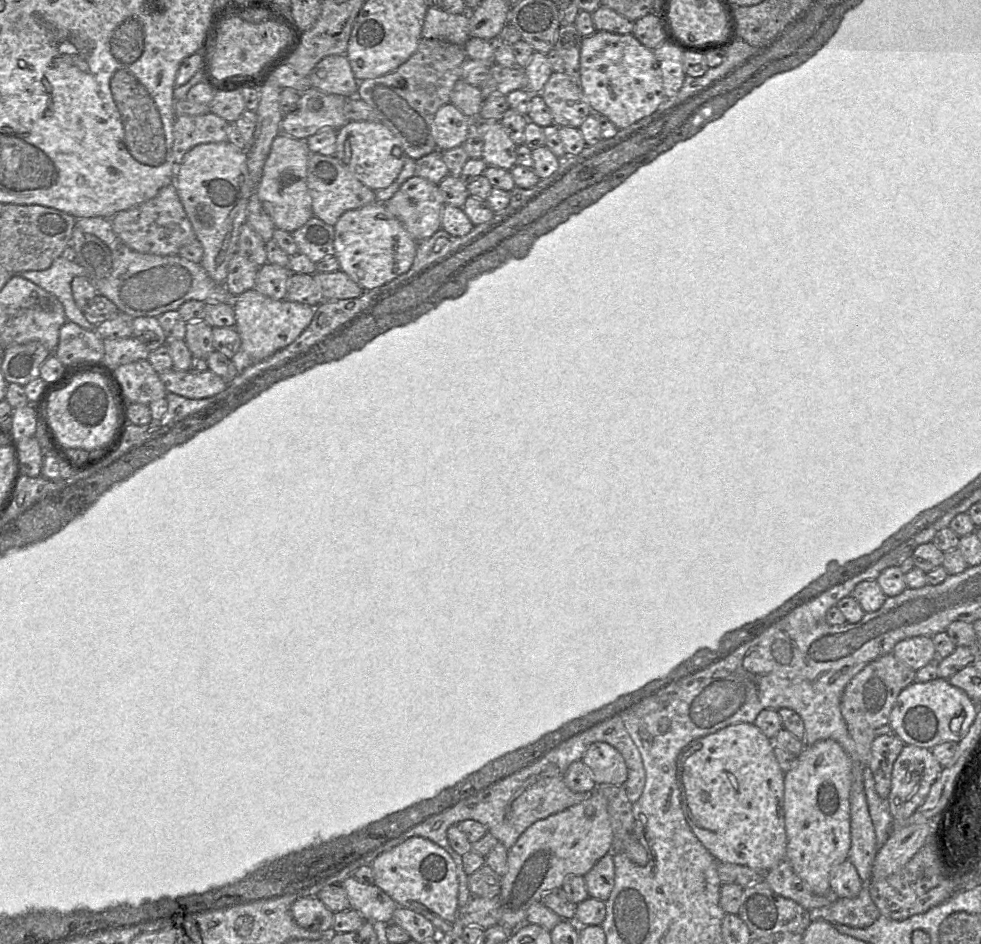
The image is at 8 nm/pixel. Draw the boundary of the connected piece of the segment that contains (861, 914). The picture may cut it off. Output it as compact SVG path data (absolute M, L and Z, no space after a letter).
M864 883L856 897L837 898L814 914L832 924L842 924L853 928L866 928L872 925L880 915L880 911L871 899L868 886Z

